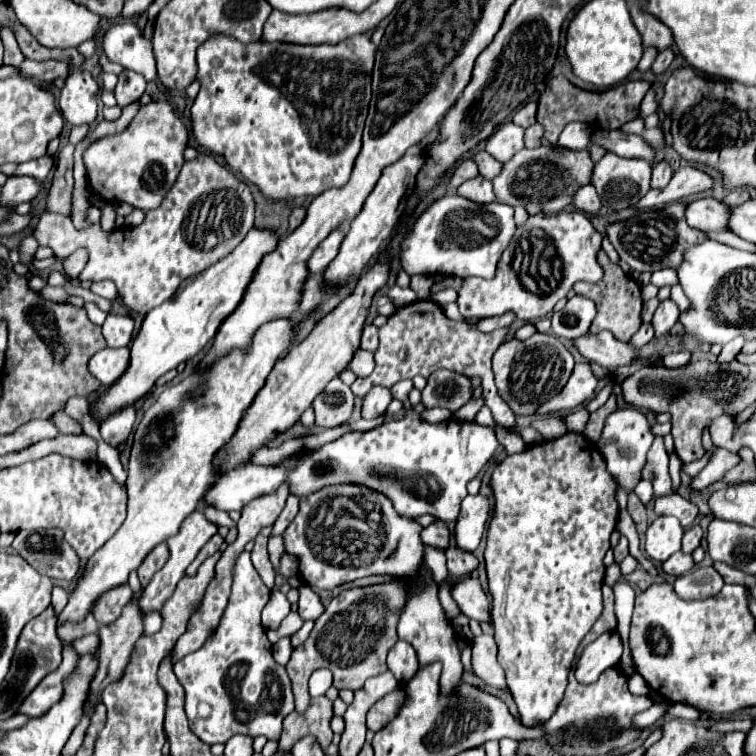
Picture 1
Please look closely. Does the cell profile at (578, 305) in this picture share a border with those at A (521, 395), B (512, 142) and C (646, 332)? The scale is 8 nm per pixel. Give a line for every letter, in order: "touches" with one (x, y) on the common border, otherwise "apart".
A: touches (557, 337)
B: apart
C: apart

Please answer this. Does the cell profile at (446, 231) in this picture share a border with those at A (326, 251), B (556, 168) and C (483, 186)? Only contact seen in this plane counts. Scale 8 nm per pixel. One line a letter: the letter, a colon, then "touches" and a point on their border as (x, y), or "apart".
A: apart
B: touches (505, 203)
C: touches (473, 200)

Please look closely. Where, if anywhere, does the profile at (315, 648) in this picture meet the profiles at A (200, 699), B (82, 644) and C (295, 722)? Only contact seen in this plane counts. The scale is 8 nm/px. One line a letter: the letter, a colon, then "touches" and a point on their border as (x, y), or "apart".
A: touches (290, 687)
B: apart
C: touches (305, 708)

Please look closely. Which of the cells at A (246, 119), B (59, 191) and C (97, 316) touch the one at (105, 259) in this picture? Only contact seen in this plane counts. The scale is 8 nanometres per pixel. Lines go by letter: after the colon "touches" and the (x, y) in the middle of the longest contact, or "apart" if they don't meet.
A: touches (228, 166)
B: touches (57, 213)
C: apart

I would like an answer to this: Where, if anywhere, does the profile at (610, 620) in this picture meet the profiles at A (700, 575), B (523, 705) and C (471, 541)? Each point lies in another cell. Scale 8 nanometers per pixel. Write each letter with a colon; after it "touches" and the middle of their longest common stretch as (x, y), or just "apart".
A: apart
B: touches (594, 623)
C: apart

